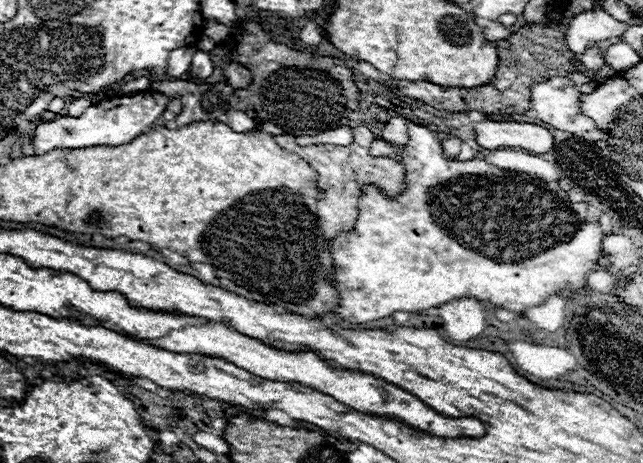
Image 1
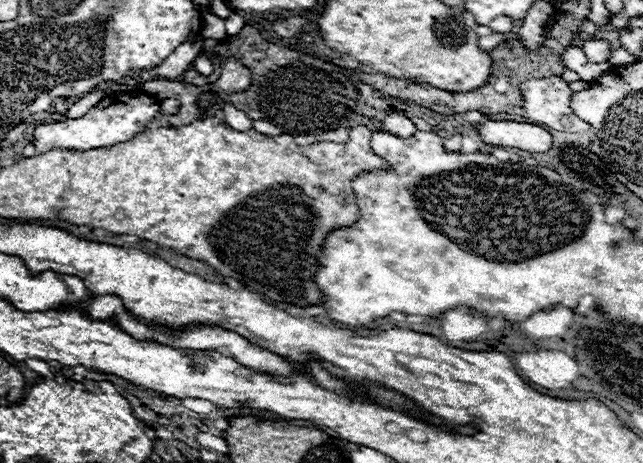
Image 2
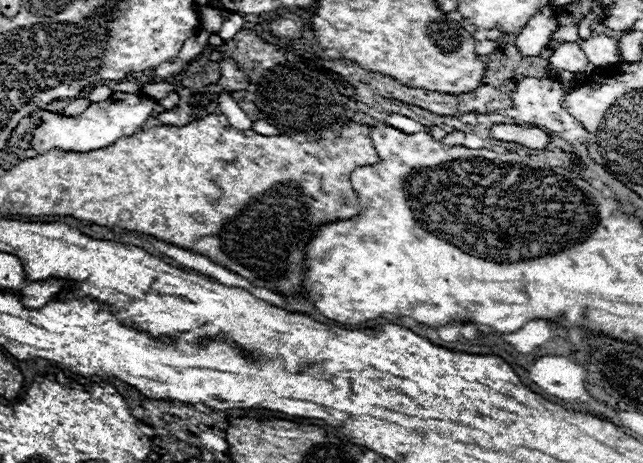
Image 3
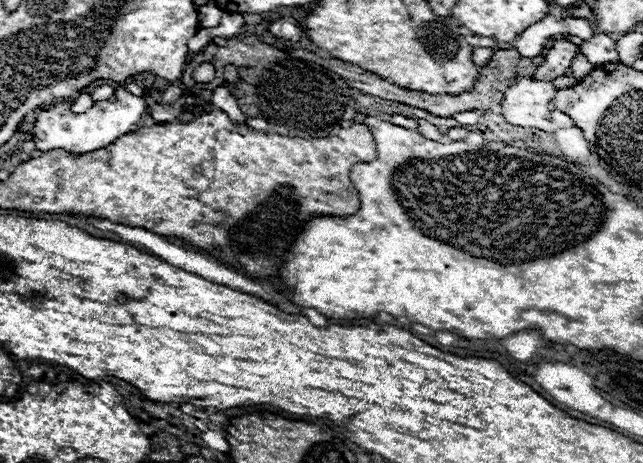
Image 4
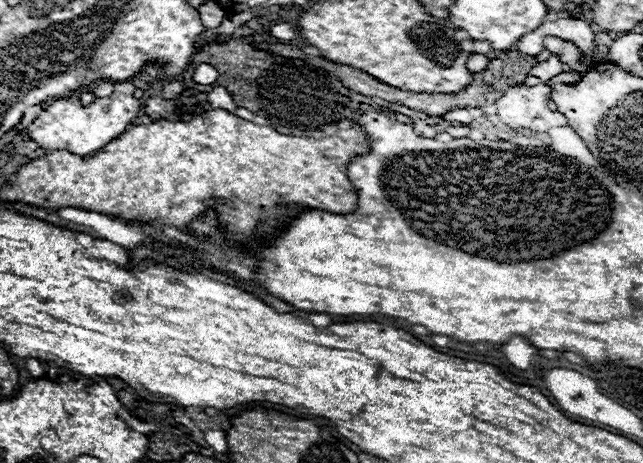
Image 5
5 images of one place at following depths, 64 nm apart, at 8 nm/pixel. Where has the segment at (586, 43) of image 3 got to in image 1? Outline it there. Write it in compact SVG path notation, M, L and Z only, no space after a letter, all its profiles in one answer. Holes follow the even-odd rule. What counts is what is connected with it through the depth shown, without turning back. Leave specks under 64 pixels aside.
M590 46L590 48L586 48L586 52L582 54L582 60L584 60L584 66L586 66L586 68L596 70L596 68L600 68L600 66L604 64L604 54L602 54L602 50Z

